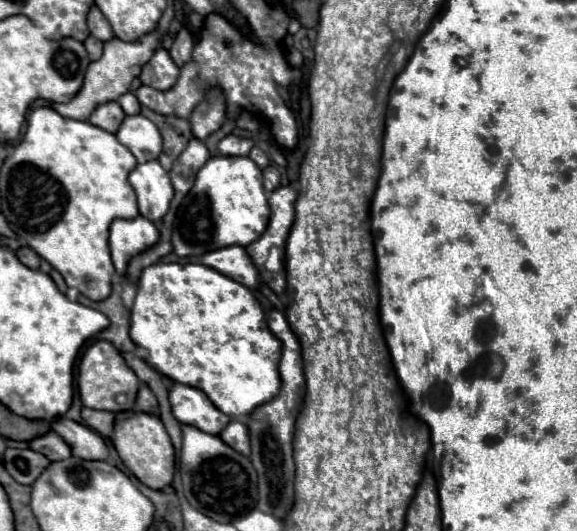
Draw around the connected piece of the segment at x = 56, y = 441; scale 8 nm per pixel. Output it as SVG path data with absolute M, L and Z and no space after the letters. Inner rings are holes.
M53 430L47 432L45 436L39 436L39 438L31 440L29 446L31 446L31 450L41 452L49 460L65 460L65 458L71 458L71 448Z

